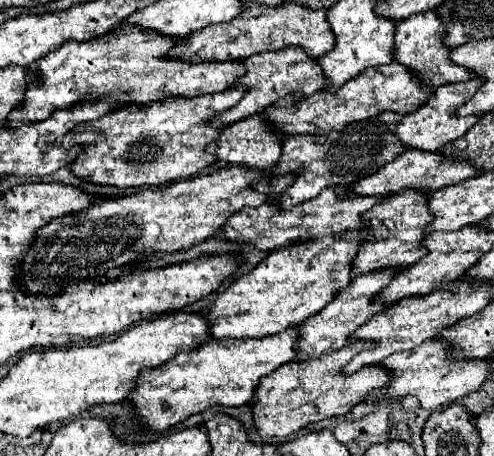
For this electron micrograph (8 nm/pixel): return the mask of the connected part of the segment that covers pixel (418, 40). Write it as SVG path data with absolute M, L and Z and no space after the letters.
M426 11L426 13L416 13L396 25L396 51L394 57L398 63L406 65L426 81L430 81L430 87L440 87L446 83L458 83L458 81L468 81L474 77L474 71L460 67L450 59L452 47L444 43L446 37L446 27L436 15L436 11Z

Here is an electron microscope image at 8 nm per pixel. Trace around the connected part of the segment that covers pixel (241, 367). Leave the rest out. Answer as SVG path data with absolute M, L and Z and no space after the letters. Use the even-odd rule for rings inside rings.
M292 325L284 333L274 333L272 337L262 339L210 339L190 353L176 355L168 365L142 373L140 385L136 385L128 399L138 407L142 423L152 431L170 429L210 405L246 405L254 399L262 377L296 359L298 337L300 329Z

